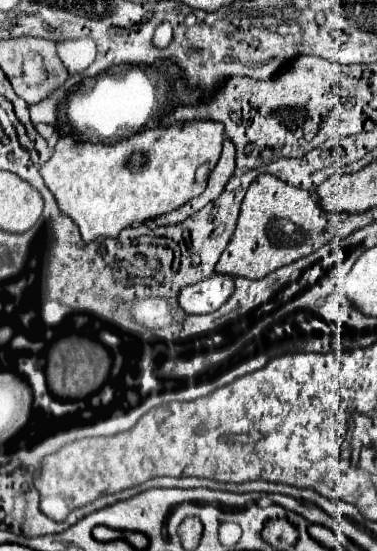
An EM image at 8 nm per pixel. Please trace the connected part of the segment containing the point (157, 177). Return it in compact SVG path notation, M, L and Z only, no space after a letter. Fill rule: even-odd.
M213 120L149 128L111 146L75 142L71 136L65 136L57 142L49 162L41 166L41 176L61 212L69 214L79 226L85 242L99 236L117 238L133 222L153 220L199 196L205 184L195 180L195 170L201 164L209 164L211 168L217 164L223 140L223 126ZM133 152L145 154L145 164L137 172L127 168Z

